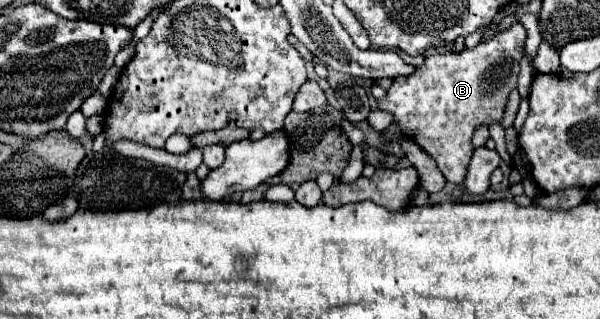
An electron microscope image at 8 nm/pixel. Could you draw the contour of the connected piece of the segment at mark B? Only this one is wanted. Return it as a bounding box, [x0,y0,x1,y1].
[376,22,526,184]

